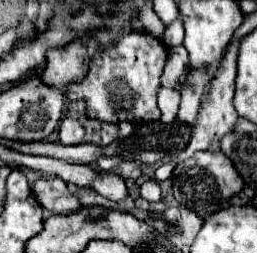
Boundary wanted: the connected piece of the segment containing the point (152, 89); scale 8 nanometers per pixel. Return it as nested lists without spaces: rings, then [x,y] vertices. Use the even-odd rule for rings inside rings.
[[[148,33],[124,35],[116,45],[110,45],[104,53],[96,53],[90,61],[90,71],[80,83],[68,87],[66,97],[86,101],[90,119],[120,123],[120,121],[154,121],[160,117],[156,105],[156,91],[160,87],[160,75],[166,63],[166,47]]]

